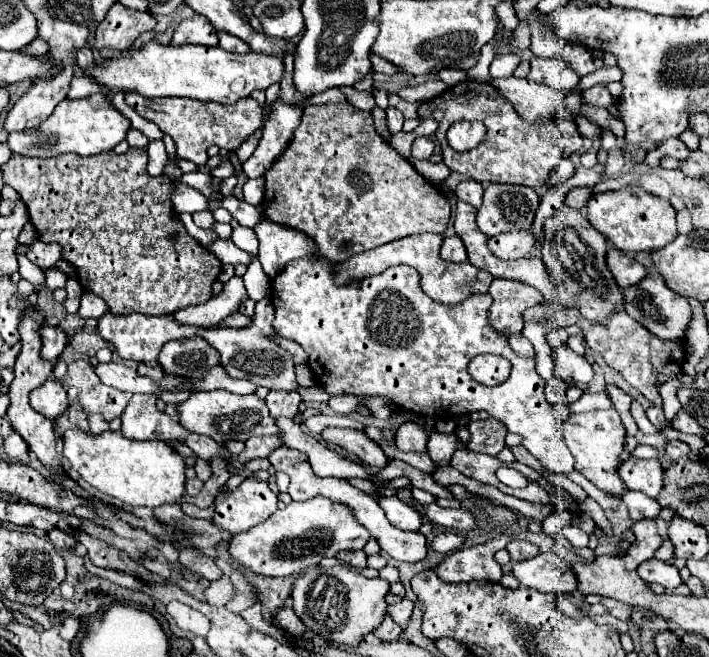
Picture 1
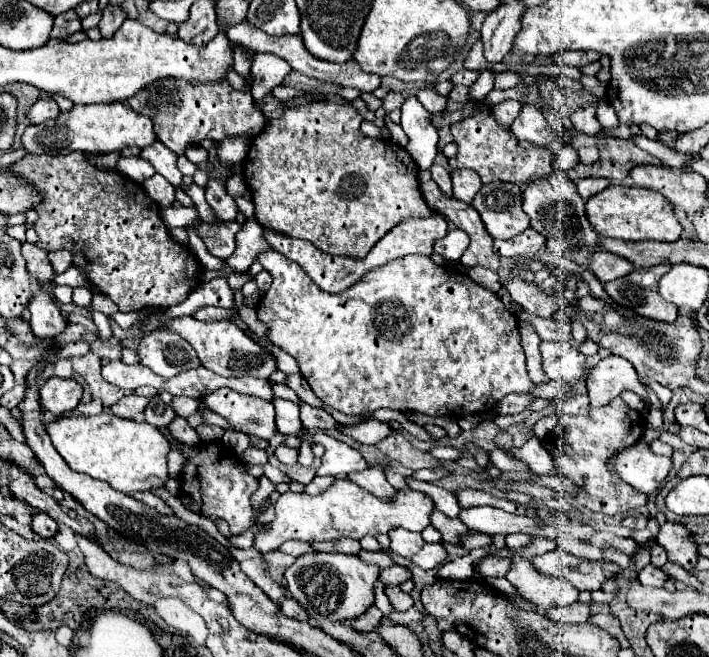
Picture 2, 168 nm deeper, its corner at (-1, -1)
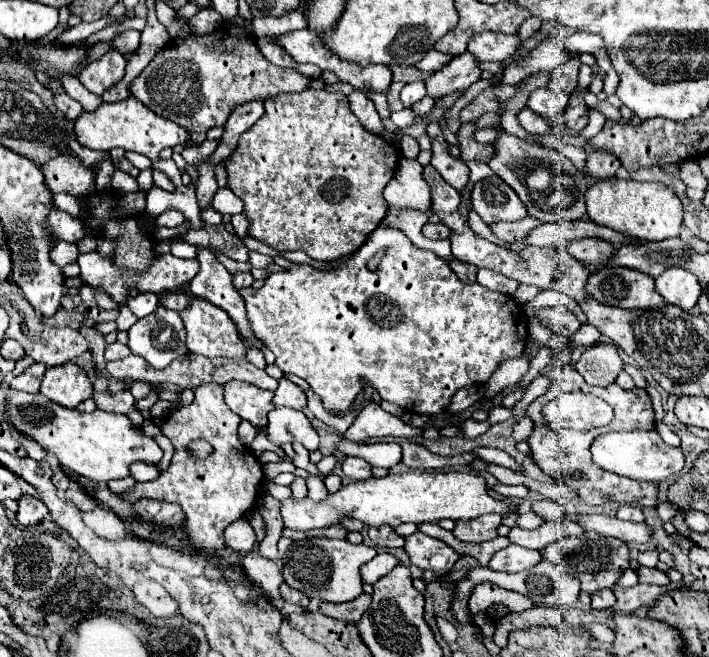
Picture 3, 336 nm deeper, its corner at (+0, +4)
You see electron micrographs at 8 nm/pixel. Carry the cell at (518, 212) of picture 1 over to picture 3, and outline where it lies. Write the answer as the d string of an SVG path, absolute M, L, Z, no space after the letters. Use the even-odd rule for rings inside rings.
M496 174L474 184L472 206L488 226L494 222L516 222L528 216L516 192Z

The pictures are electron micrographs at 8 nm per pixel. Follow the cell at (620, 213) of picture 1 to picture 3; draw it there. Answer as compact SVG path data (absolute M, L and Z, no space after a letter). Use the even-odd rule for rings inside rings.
M620 178L596 182L586 192L586 210L590 220L598 226L606 226L640 240L666 240L680 234L682 204L678 196L664 184Z

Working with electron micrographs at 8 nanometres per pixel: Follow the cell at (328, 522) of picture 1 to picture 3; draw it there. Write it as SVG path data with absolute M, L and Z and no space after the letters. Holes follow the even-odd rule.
M410 470L404 474L388 474L384 478L370 478L362 482L350 482L340 486L338 492L328 494L324 500L310 500L306 498L288 498L282 500L280 512L284 526L290 530L314 530L314 528L328 528L340 524L346 516L360 520L366 526L382 526L388 524L396 528L404 522L424 524L424 522L438 522L442 518L452 520L470 520L478 518L488 512L502 514L508 508L518 508L516 504L498 502L490 498L486 480L474 472L420 472Z

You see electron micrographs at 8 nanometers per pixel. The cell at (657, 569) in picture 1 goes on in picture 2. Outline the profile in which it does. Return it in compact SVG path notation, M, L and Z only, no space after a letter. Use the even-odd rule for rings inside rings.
M647 565L639 571L639 583L641 585L649 585L649 587L663 587L663 583L667 581L669 577L659 569L659 567L653 567L653 565Z

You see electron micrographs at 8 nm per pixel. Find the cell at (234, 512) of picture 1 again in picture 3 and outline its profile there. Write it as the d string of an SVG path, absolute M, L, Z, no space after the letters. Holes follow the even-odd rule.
M212 382L202 384L200 388L193 391L196 394L194 402L190 406L178 408L176 412L172 412L172 416L162 426L164 436L170 438L176 450L170 468L162 472L156 480L136 484L132 492L122 494L122 496L126 500L158 498L158 500L180 504L182 510L186 512L186 532L166 530L162 534L156 534L154 532L156 528L150 524L140 524L138 520L126 522L126 526L134 530L138 536L142 536L144 540L152 540L158 544L178 548L182 544L182 538L186 536L188 548L212 550L212 548L224 546L224 542L220 542L220 534L224 532L224 528L230 526L234 520L246 516L256 506L256 498L258 498L256 486L258 482L264 480L264 472L262 472L258 458L252 452L248 452L238 440L236 430L240 424L240 416L236 416L224 404L222 386ZM202 438L212 444L214 452L208 458L198 460L188 454L188 444L202 440Z

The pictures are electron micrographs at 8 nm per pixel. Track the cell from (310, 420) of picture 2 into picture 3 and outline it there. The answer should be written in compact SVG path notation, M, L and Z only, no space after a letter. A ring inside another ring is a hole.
M280 378L272 404L274 404L274 408L286 406L286 408L294 408L294 410L304 410L306 408L306 394L288 378Z

